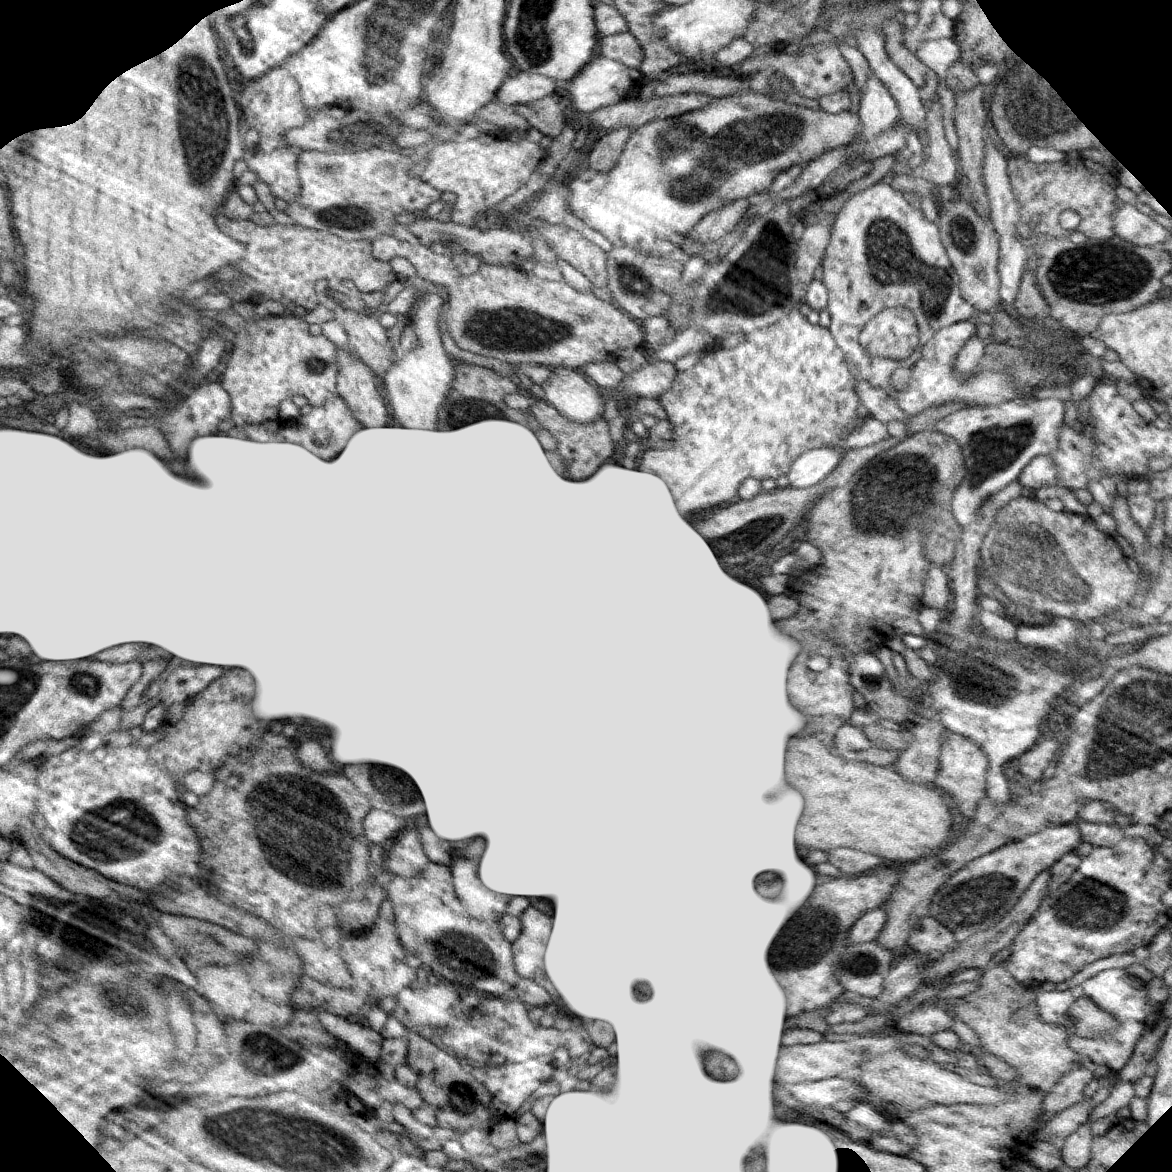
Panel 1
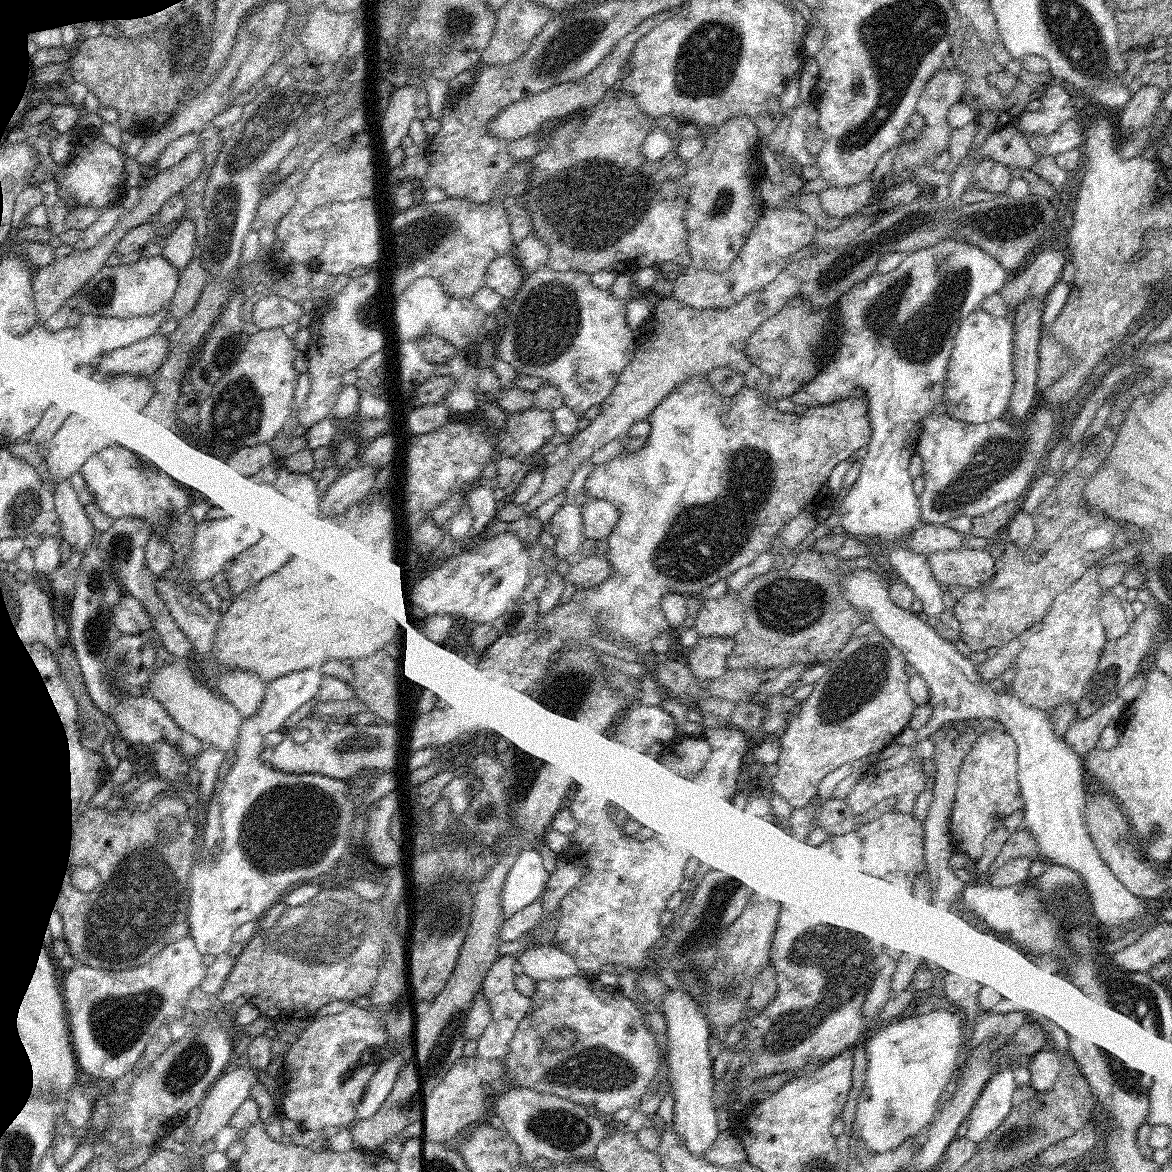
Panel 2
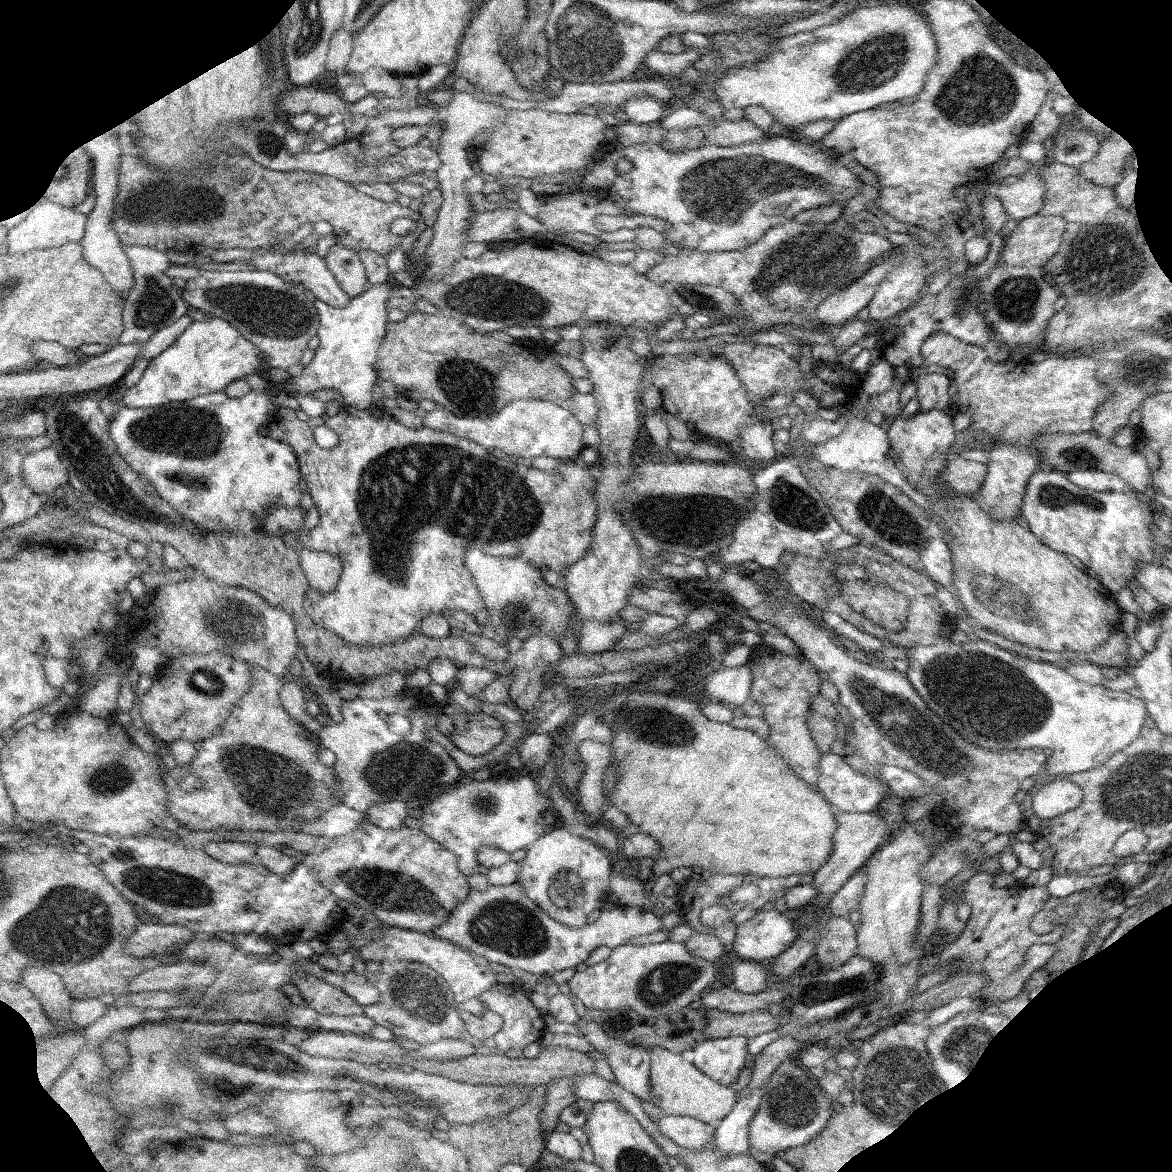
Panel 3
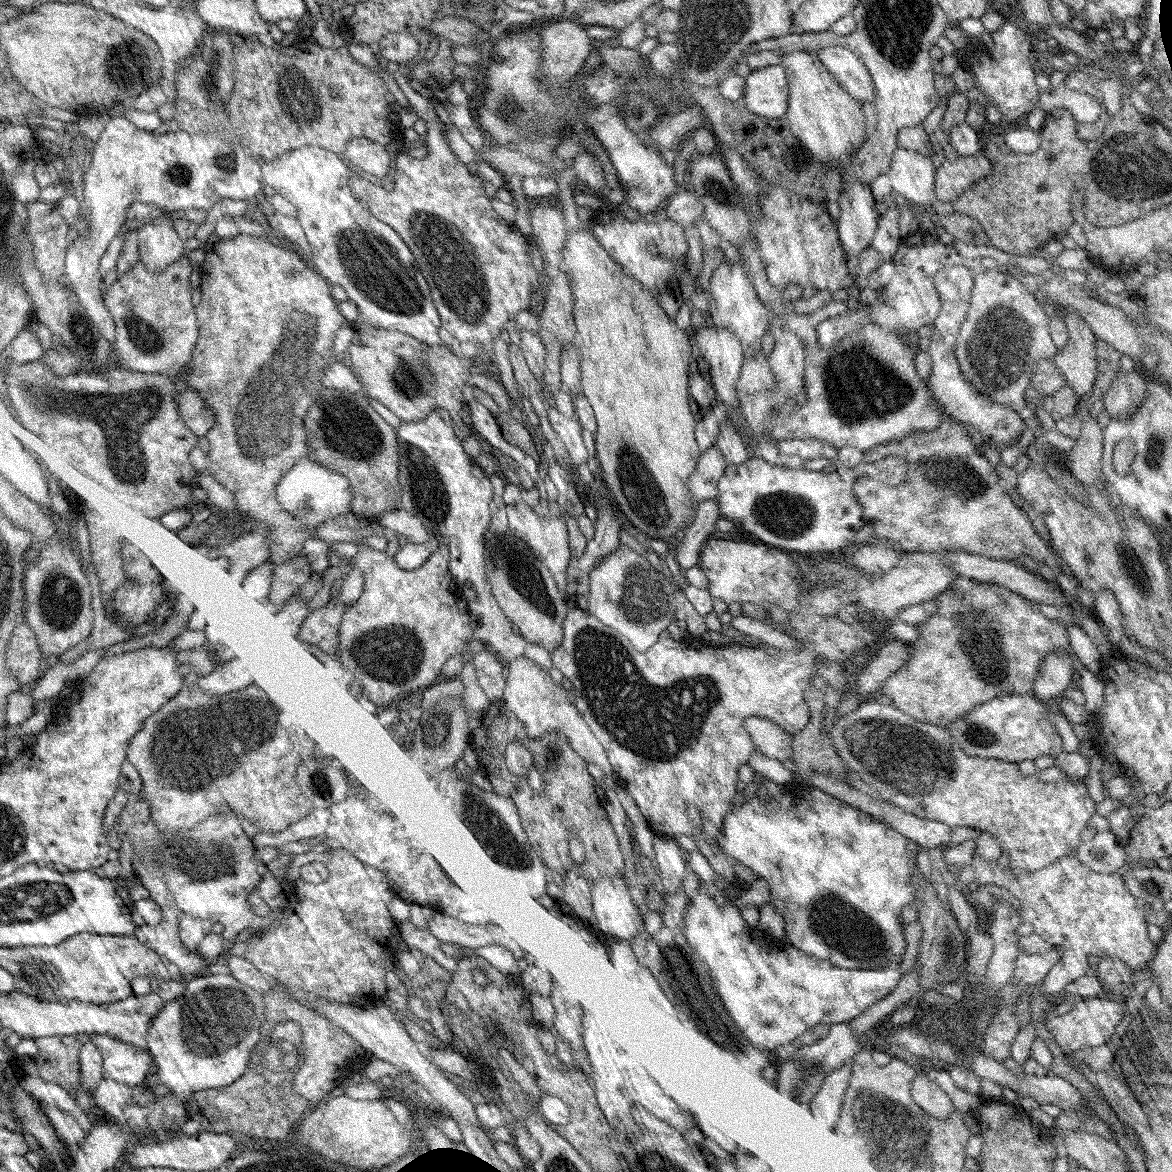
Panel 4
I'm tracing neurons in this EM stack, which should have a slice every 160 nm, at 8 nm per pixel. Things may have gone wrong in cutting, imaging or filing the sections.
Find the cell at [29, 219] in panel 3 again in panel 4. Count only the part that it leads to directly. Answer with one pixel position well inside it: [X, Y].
[800, 1079]

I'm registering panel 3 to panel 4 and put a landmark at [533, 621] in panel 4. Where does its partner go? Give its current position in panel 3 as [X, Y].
[599, 482]

